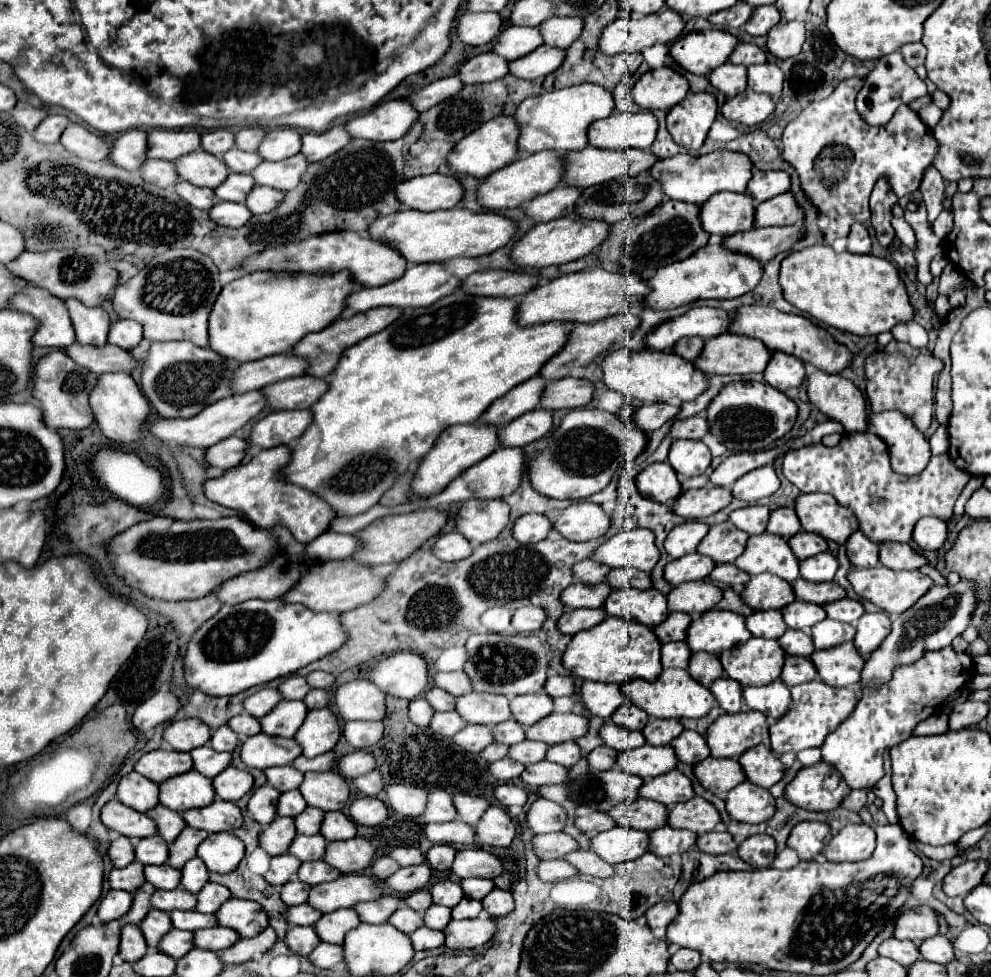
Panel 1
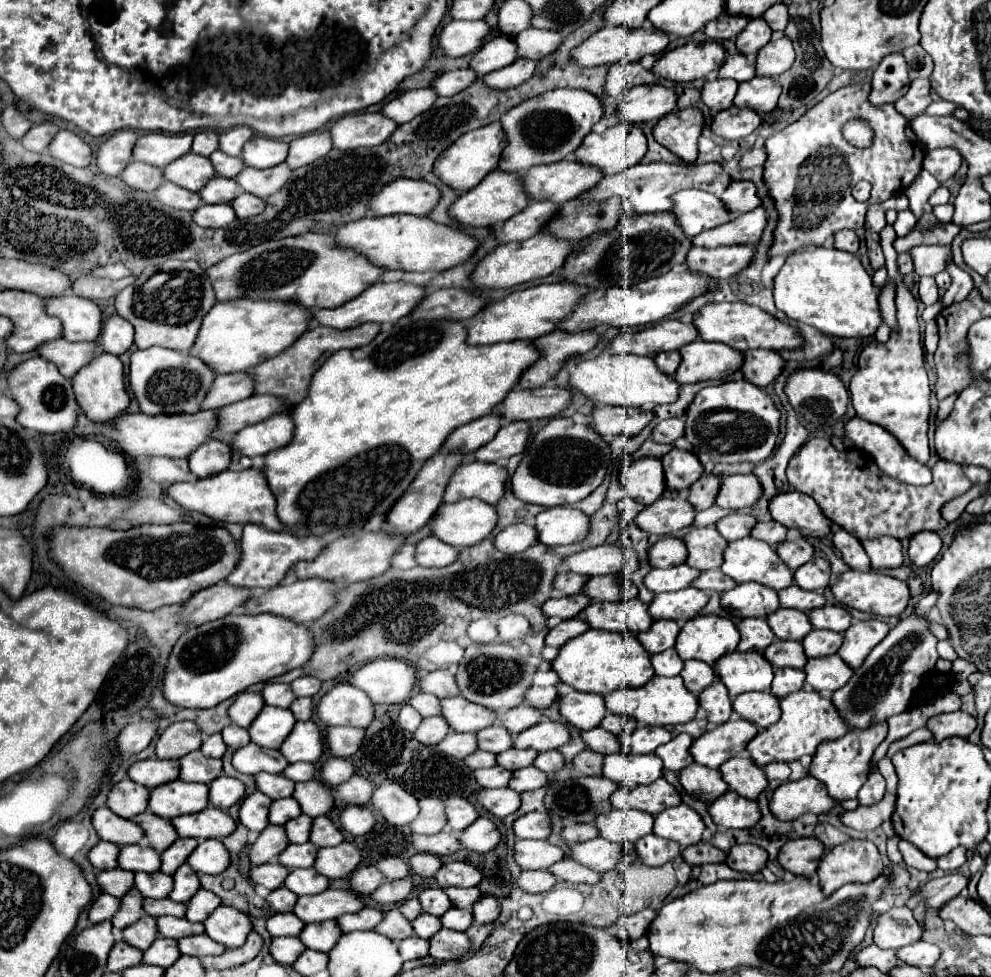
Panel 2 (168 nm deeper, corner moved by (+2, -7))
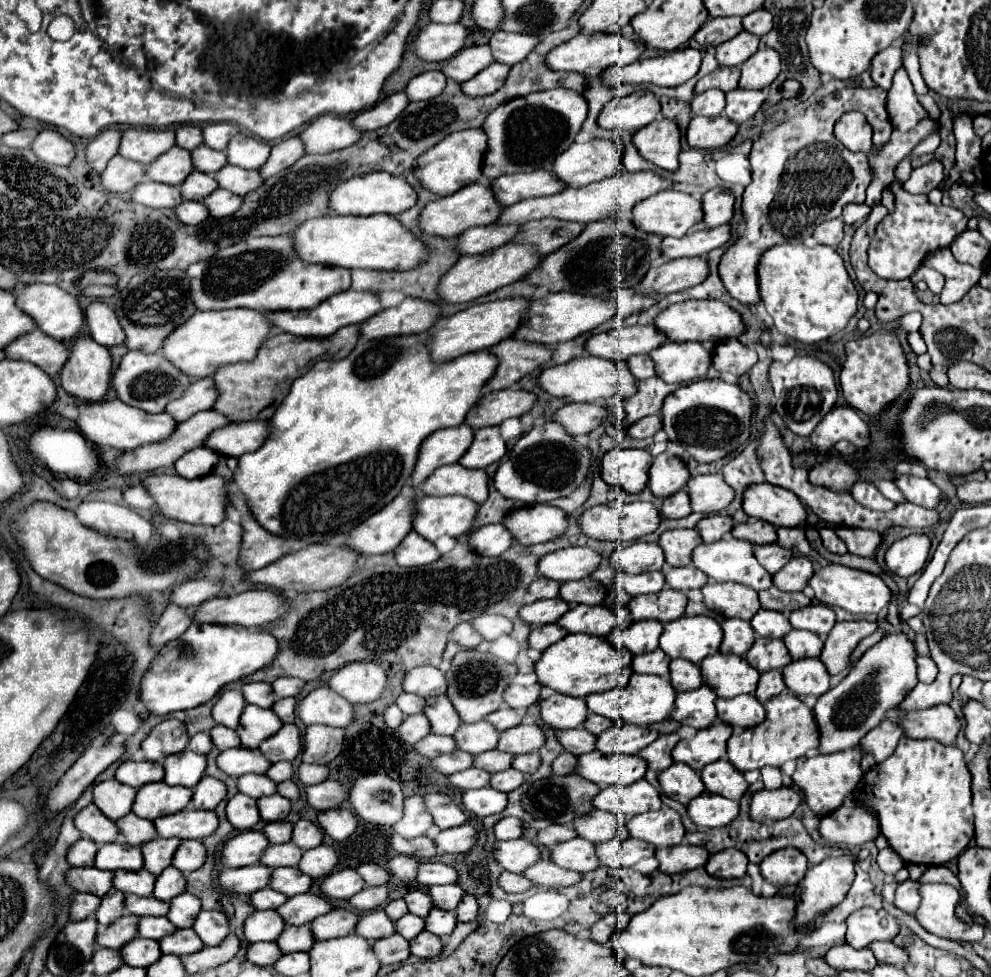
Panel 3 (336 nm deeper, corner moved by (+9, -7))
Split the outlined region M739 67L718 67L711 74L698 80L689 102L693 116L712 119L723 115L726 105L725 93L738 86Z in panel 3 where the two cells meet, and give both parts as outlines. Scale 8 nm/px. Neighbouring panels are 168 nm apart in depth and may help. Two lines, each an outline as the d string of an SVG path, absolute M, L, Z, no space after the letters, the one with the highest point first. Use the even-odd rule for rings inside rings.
M718 67L711 74L707 74L698 80L693 91L693 95L700 95L711 89L721 90L721 92L731 92L738 86L740 79L739 67Z
M717 89L693 95L692 101L689 102L692 115L705 116L708 119L721 116L726 105L725 99L725 93Z

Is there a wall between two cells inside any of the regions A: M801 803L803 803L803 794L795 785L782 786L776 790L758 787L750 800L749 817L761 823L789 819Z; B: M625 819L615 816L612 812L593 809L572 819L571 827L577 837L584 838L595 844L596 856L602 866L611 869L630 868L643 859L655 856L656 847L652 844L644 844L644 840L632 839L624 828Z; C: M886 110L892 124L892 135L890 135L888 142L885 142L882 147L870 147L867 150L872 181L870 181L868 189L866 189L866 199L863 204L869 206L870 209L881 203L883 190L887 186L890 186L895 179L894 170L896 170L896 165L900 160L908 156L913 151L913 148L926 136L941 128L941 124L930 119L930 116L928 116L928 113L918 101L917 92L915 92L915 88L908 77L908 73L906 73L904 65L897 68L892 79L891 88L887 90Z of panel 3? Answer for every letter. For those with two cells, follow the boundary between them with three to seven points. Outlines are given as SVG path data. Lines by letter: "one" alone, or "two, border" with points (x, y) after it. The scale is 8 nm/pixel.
A: one
B: two, border (628, 837), (621, 838), (616, 836), (606, 841), (598, 842), (595, 845)
C: one

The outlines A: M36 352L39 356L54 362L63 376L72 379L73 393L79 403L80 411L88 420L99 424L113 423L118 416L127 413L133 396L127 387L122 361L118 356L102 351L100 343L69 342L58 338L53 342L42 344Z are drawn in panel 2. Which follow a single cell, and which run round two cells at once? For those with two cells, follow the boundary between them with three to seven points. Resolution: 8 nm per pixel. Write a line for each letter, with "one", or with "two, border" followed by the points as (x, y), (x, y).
A: two, border (102, 352), (93, 357), (71, 378)

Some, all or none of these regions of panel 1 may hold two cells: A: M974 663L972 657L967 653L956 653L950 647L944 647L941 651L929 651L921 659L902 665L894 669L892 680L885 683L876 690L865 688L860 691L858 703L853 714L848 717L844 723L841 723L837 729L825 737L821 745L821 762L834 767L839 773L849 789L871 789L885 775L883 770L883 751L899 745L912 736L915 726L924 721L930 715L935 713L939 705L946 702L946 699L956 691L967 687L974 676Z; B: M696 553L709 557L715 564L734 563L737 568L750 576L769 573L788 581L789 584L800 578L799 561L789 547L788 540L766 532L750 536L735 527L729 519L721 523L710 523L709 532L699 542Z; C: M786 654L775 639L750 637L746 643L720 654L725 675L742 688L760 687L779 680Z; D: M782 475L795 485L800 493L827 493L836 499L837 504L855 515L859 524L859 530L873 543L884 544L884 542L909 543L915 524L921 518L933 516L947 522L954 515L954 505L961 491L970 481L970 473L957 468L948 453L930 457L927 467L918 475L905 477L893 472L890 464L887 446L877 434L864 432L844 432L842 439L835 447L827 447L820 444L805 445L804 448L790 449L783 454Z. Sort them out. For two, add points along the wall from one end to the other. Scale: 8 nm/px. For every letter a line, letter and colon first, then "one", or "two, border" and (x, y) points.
A: one
B: two, border (750, 536), (744, 544), (744, 550), (734, 562)
C: one
D: one

